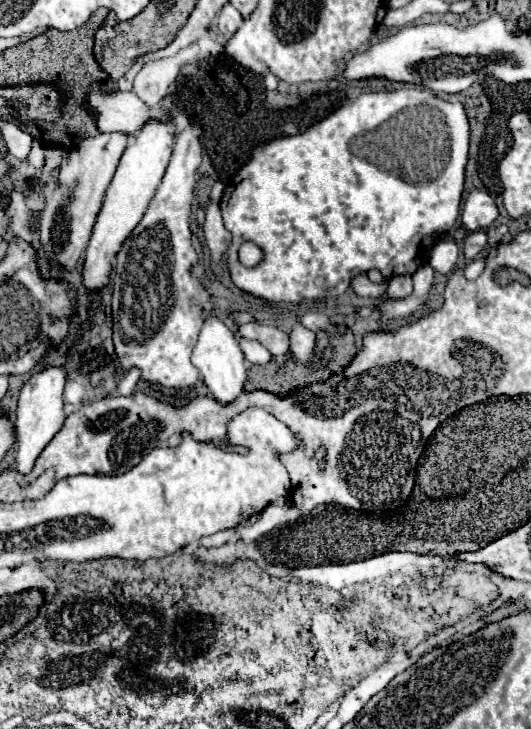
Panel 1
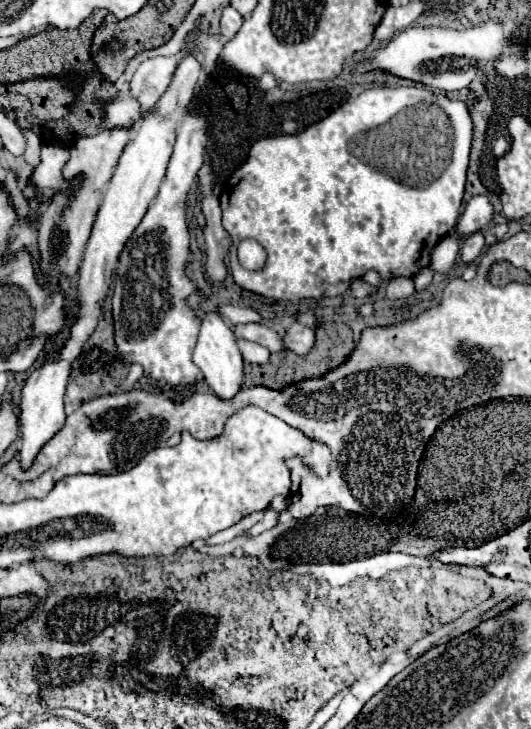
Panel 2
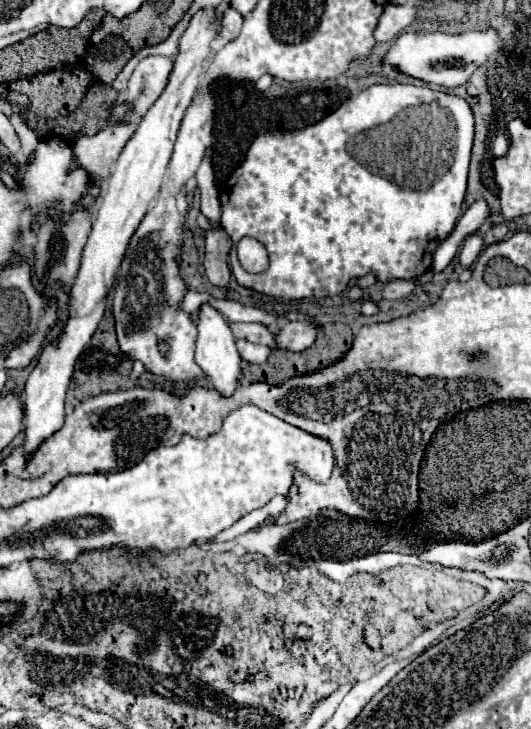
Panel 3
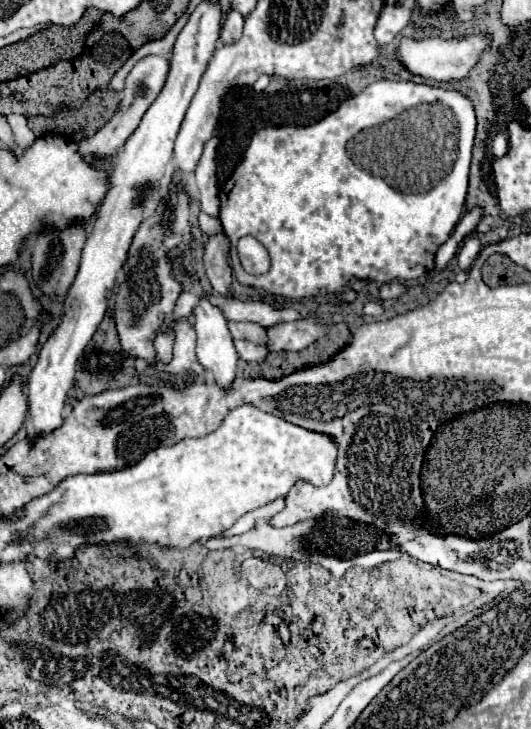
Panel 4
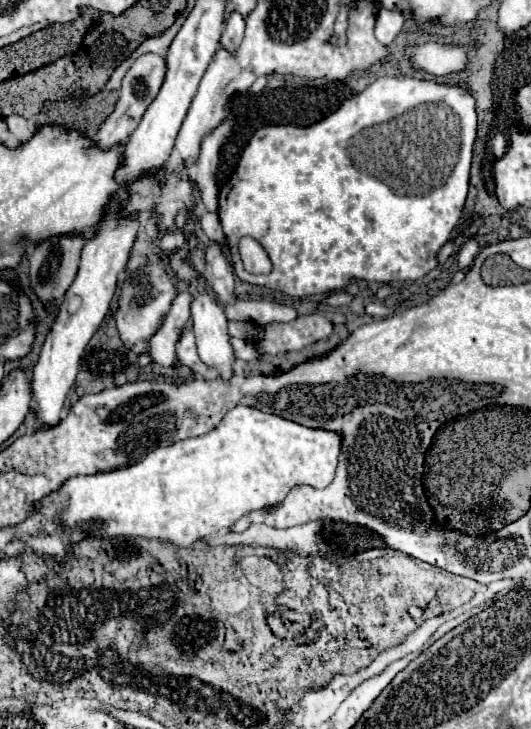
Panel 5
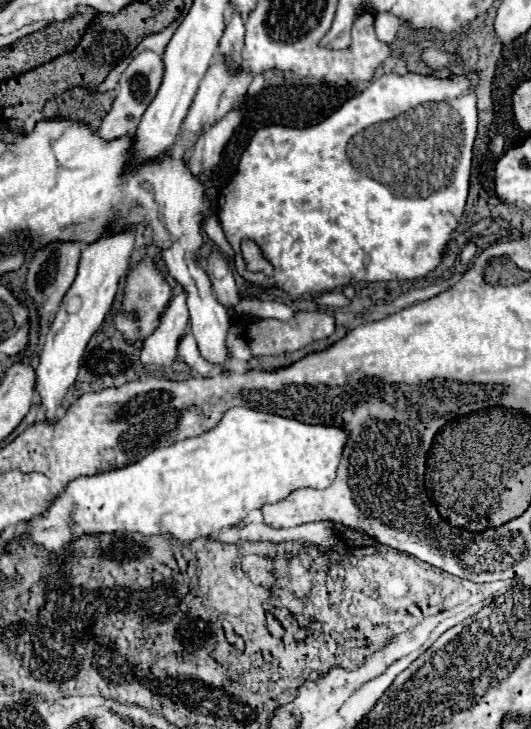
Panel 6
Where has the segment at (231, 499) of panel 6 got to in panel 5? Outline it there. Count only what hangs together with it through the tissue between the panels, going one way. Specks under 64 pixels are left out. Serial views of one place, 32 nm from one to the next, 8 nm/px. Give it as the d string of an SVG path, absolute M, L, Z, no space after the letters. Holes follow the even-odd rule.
M236 406L230 410L218 428L212 432L186 438L172 446L152 450L144 460L136 462L134 466L100 472L92 476L74 476L68 478L56 492L46 496L34 504L30 516L40 518L44 508L52 506L58 498L66 494L66 506L54 516L58 522L52 524L52 532L48 534L62 534L68 544L76 544L86 538L148 538L160 542L172 542L176 546L190 546L196 540L204 540L216 534L222 528L230 528L238 518L246 512L276 504L286 498L286 494L298 484L310 484L314 488L324 488L334 480L336 464L340 454L340 436L334 432L304 428L296 422L284 420L274 414L260 412L252 406Z

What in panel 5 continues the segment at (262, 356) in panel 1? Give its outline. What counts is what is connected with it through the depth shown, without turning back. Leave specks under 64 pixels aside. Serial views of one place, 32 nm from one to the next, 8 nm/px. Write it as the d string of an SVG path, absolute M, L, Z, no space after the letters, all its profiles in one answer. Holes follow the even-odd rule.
M232 338L232 346L234 346L234 352L236 352L236 356L240 360L250 362L250 360L258 360L262 356L262 352L252 342L248 342L248 340L236 340L236 338Z

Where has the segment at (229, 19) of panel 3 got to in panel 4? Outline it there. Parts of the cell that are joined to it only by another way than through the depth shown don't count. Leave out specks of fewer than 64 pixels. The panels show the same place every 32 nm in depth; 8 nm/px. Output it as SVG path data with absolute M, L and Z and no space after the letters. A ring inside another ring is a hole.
M228 10L228 12L226 12L226 18L224 18L224 24L222 24L220 38L222 38L226 44L236 42L236 40L240 38L242 26L244 26L244 18L240 16L240 12L236 12L236 10Z

